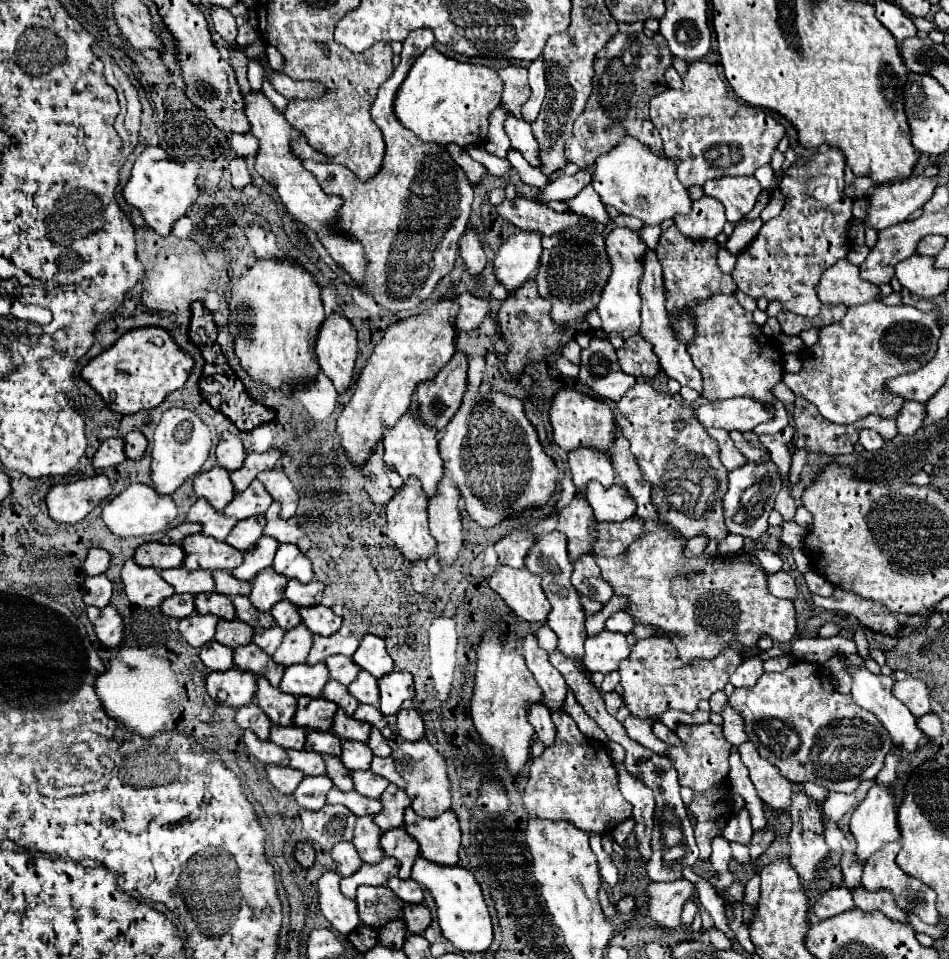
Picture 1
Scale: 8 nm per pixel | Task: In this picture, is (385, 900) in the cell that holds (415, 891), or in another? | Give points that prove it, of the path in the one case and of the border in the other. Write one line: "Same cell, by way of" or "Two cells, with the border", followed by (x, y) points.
Two cells, with the border (388, 886), (394, 891), (394, 894), (397, 895), (399, 899), (402, 899), (406, 904)

